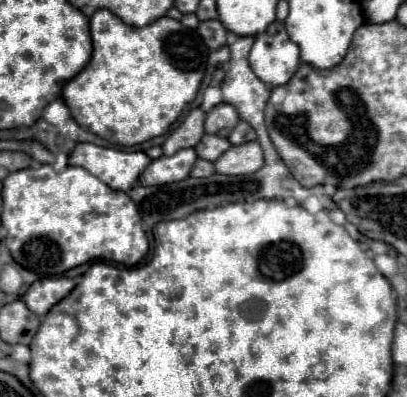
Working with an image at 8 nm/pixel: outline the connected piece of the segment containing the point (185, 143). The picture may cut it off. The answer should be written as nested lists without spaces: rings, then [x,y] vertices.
[[[192,108],[188,116],[180,122],[180,126],[166,138],[162,150],[166,156],[182,150],[182,148],[192,148],[200,142],[204,136],[204,110],[202,108]]]

